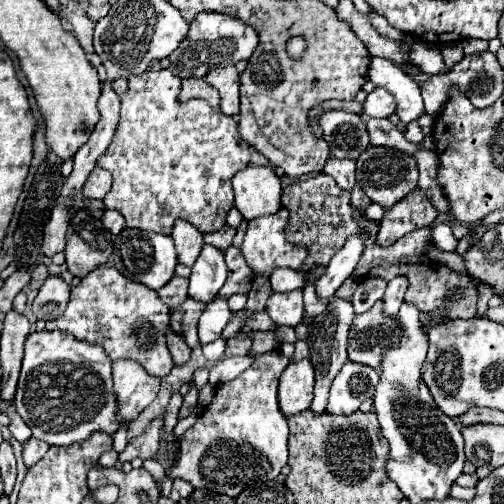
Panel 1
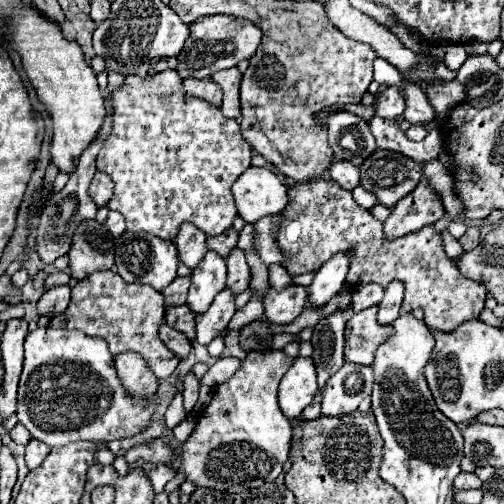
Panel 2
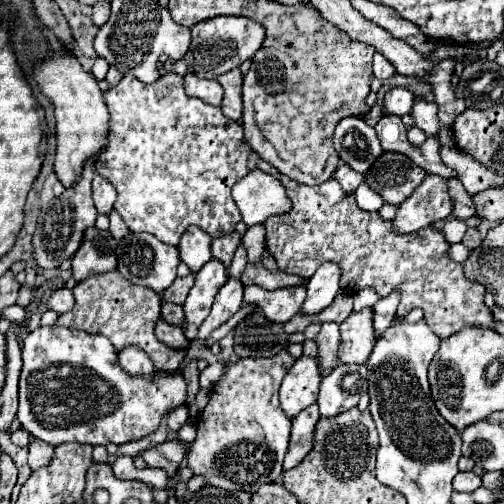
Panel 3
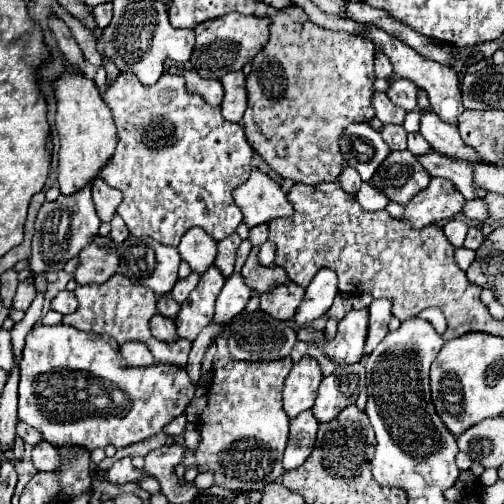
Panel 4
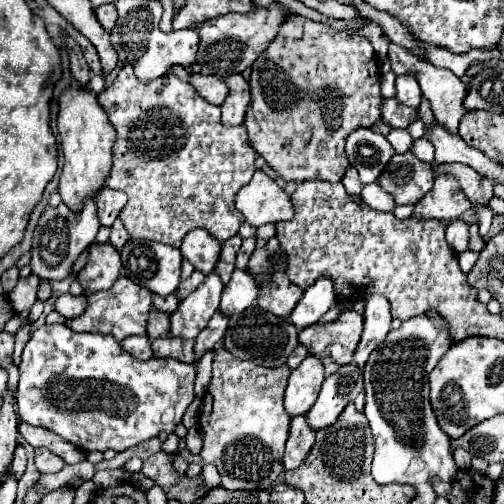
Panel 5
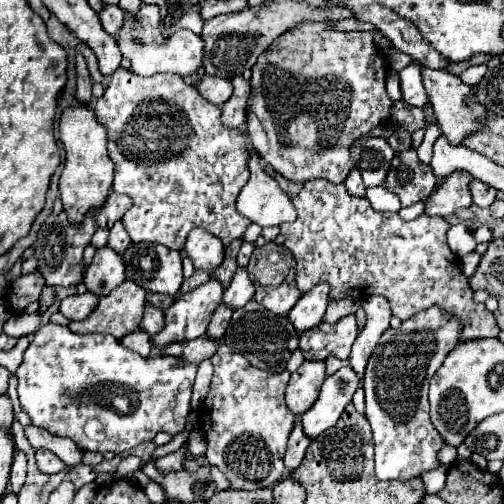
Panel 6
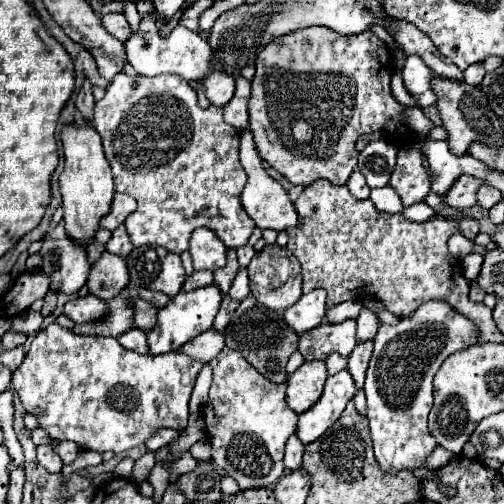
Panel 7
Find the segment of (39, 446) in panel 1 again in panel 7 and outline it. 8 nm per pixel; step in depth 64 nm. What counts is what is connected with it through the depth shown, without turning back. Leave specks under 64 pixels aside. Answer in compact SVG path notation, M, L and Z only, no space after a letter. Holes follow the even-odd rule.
M38 446L38 464L48 472L60 472L64 466L60 456L50 446Z

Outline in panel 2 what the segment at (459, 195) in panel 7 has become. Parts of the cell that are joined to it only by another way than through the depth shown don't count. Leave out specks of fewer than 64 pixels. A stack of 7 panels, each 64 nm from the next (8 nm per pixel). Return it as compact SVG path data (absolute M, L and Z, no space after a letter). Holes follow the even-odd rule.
M422 178L416 190L412 190L404 200L400 200L388 220L384 222L384 236L388 240L396 240L410 232L416 232L424 226L434 224L444 216L444 208L440 198L432 192L428 182Z

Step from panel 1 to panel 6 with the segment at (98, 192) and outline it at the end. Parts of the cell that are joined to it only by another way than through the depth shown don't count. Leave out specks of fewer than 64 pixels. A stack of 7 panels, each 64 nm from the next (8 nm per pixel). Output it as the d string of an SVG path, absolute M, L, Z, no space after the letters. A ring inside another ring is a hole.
M110 192L108 200L100 206L100 210L96 210L98 226L100 228L112 228L112 224L124 216L124 212L130 208L130 204L132 204L132 200L126 194Z

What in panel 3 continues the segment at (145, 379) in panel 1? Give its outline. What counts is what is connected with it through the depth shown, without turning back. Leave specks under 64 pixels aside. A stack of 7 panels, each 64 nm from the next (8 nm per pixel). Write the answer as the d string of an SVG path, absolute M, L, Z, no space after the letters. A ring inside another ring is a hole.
M130 346L130 348L120 350L118 352L118 364L130 376L144 376L144 374L156 372L152 360L140 348L136 348L136 346Z

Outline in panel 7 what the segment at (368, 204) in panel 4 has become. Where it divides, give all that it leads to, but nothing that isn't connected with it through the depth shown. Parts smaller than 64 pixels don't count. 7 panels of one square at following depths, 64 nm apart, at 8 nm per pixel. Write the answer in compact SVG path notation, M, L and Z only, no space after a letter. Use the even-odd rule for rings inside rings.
M384 186L384 188L374 188L370 192L370 200L374 202L376 210L380 212L388 212L388 214L398 214L402 212L402 202L400 202L400 196L390 188L390 186Z

